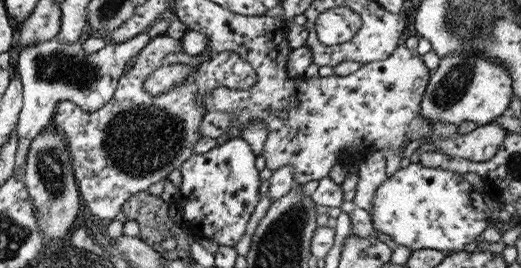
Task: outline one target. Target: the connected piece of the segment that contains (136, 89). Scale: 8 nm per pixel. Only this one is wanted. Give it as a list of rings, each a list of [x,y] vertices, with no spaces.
[[[166,35],[156,36],[140,52],[130,70],[119,78],[113,97],[103,108],[86,113],[73,102],[63,100],[54,110],[52,124],[64,135],[73,158],[75,179],[82,201],[88,205],[95,220],[103,223],[114,220],[113,218],[121,211],[121,206],[133,194],[149,190],[150,185],[168,178],[173,170],[181,170],[182,165],[194,154],[193,146],[202,137],[199,131],[200,121],[207,114],[202,102],[207,92],[220,87],[246,90],[256,82],[257,74],[251,64],[240,60],[236,52],[220,52],[212,60],[201,62],[192,75],[169,91],[158,96],[147,93],[143,87],[146,78],[163,66],[162,61],[166,56],[180,51],[182,51],[180,39],[176,40]]]

